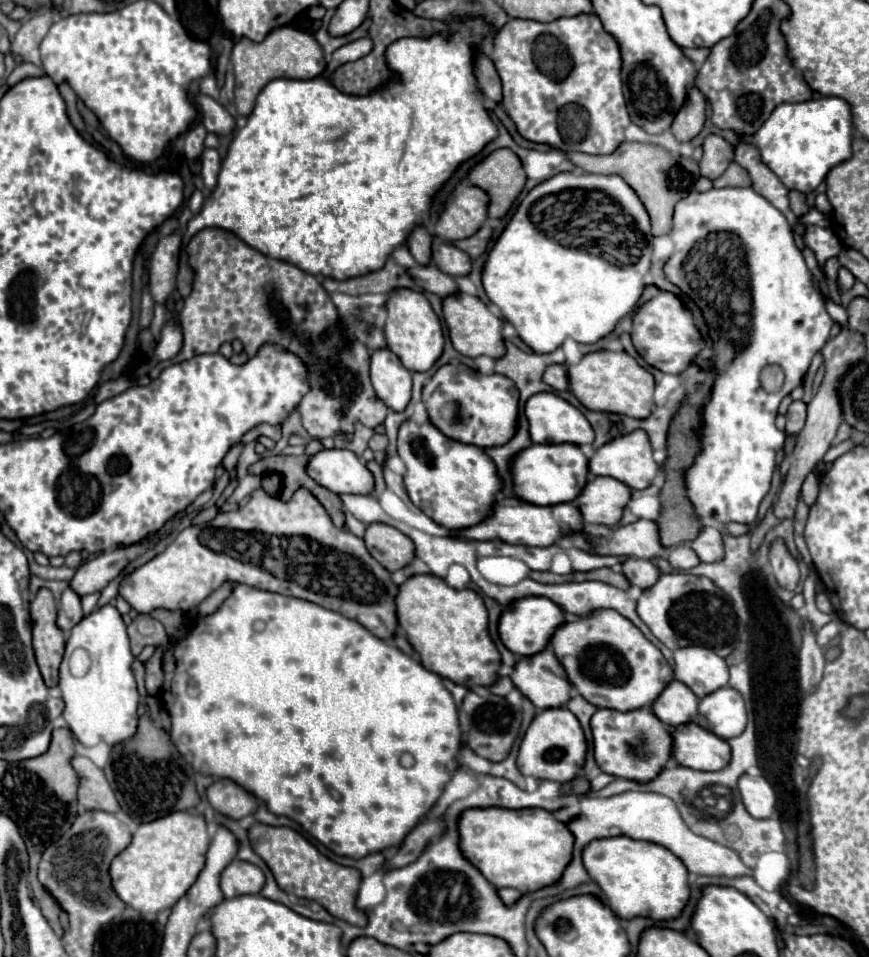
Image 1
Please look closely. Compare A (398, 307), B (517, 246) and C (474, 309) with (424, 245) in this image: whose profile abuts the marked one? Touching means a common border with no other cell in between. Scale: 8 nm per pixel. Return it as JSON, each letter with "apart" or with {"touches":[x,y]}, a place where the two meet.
{"A":"apart","B":"apart","C":"apart"}

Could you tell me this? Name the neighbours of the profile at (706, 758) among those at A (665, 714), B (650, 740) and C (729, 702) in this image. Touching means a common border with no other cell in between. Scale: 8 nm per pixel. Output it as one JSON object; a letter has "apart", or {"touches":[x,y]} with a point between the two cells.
{"A":{"touches":[683,724]},"B":{"touches":[672,744]},"C":{"touches":[711,731]}}

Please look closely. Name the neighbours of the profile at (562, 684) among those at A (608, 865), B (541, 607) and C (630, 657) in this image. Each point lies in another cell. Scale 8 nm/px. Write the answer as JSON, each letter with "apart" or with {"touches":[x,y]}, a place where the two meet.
{"A":"apart","B":{"touches":[534,653]},"C":{"touches":[563,666]}}

